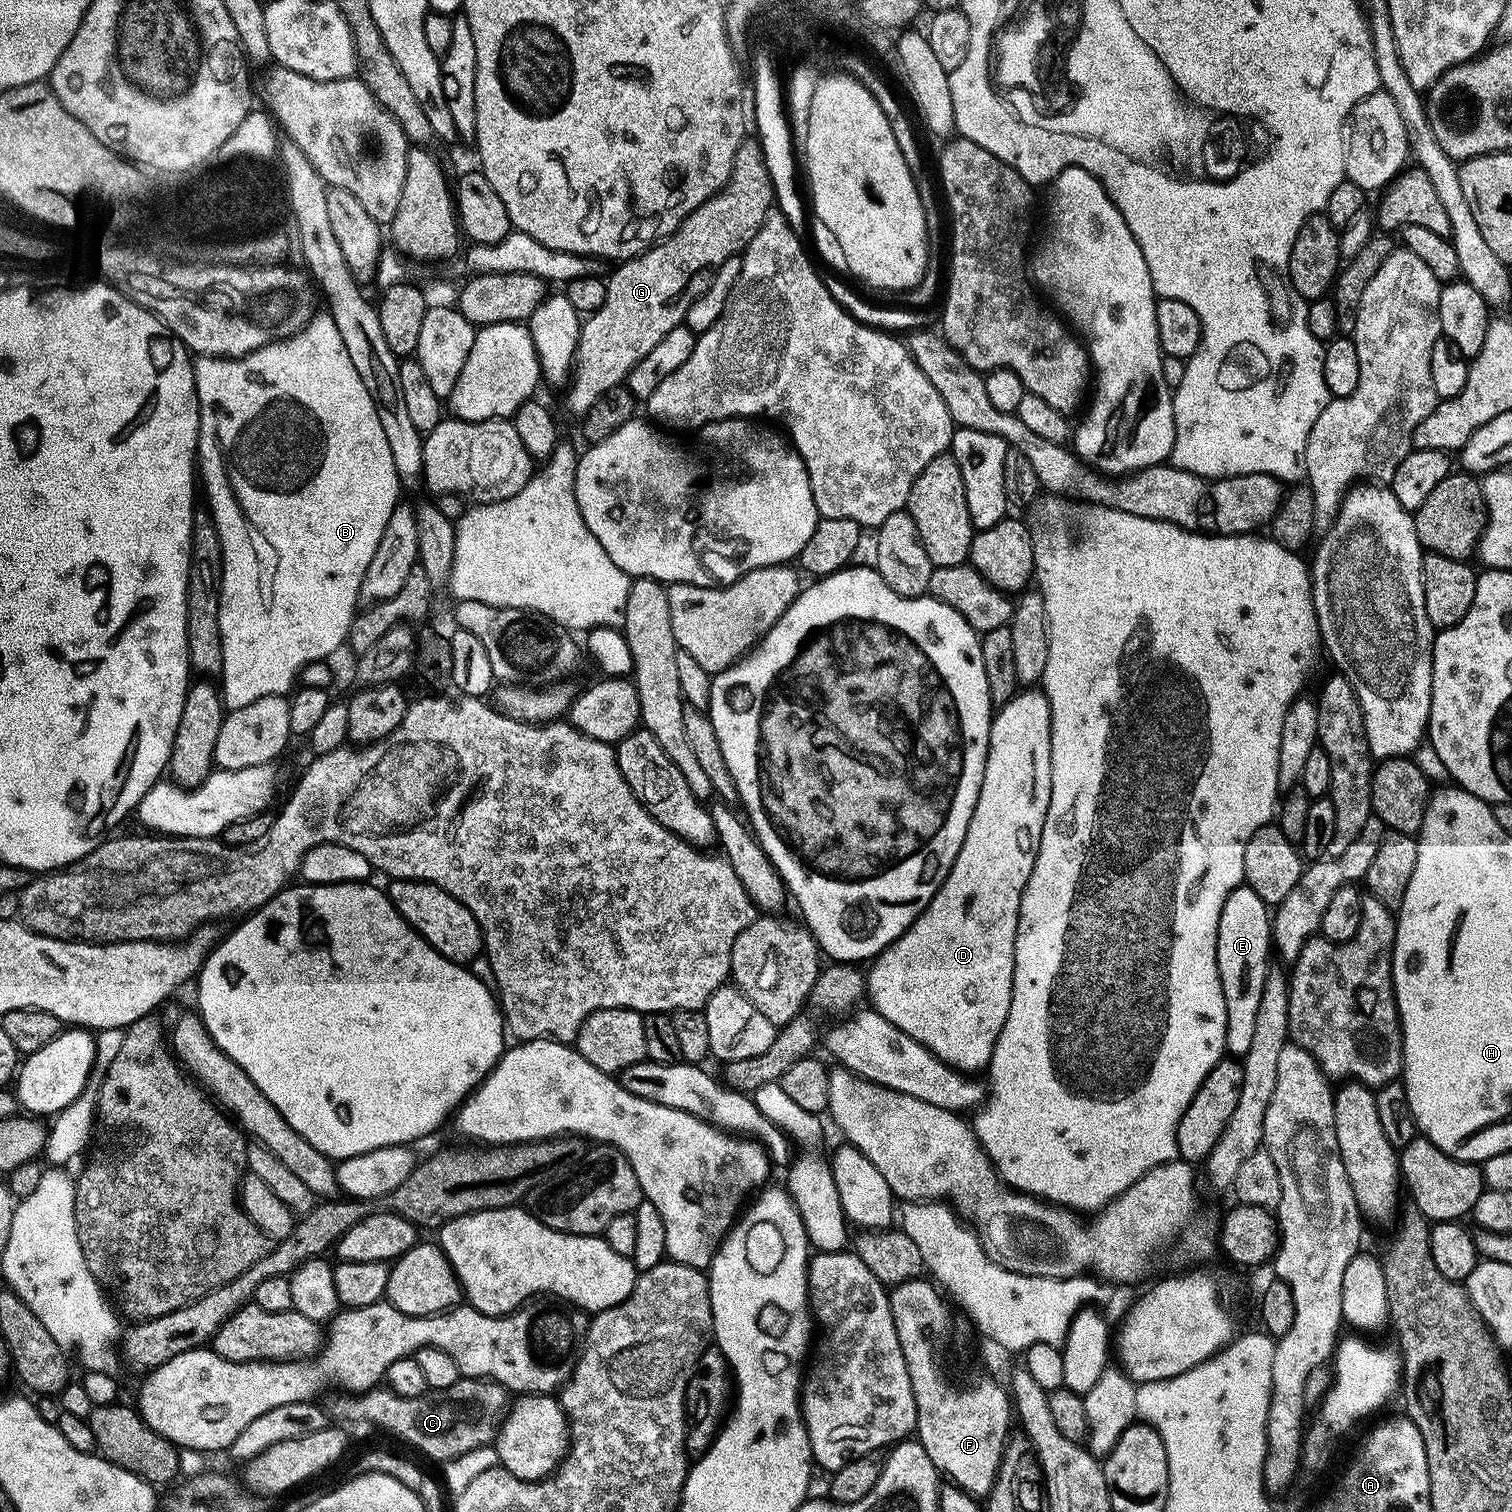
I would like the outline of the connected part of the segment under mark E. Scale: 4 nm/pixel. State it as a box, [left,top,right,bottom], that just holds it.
[1218,886,1273,1058]

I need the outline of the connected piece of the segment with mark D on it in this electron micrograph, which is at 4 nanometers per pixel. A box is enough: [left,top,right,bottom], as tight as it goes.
[867,690,1052,1074]

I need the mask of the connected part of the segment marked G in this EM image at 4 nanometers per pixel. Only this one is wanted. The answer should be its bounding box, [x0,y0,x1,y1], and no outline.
[567,139,776,418]

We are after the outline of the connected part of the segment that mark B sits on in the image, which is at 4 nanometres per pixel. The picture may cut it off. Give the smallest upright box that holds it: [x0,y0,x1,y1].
[195,314,402,712]

